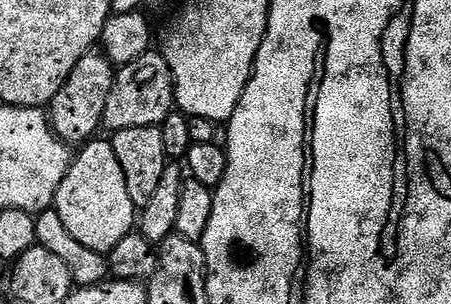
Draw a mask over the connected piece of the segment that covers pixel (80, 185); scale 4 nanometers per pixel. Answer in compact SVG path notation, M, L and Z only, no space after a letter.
M95 138L73 157L70 169L60 182L60 190L54 199L53 211L60 214L68 234L76 238L88 250L108 254L128 233L136 228L136 209L128 198L128 186L124 182L124 170L116 159L116 150L109 139Z

